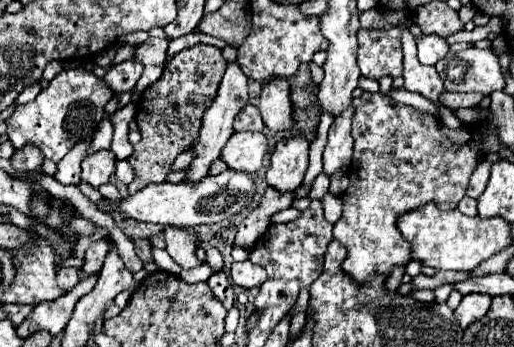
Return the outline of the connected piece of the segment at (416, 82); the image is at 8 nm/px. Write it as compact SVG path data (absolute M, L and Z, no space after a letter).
M409 32L403 34L403 78L405 78L405 90L423 94L423 96L435 100L435 104L437 104L437 98L443 92L443 82L437 76L437 72L435 72L433 66L423 66L423 64L417 62L417 40Z

